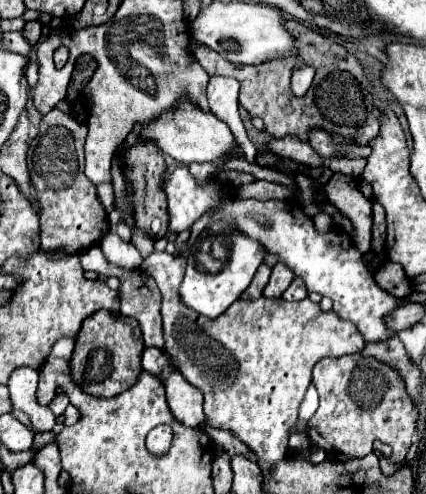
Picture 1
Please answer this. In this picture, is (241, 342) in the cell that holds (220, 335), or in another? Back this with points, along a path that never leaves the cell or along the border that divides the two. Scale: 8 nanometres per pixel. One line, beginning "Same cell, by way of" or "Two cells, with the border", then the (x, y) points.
Same cell, by way of (230, 342)

